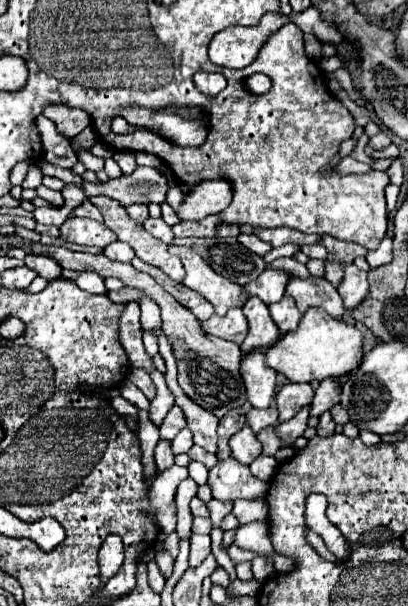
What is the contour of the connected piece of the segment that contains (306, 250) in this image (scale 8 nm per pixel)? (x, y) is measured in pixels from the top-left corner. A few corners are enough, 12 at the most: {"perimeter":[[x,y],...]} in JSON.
{"perimeter":[[323,244],[301,246],[301,252],[309,258],[327,258]]}

